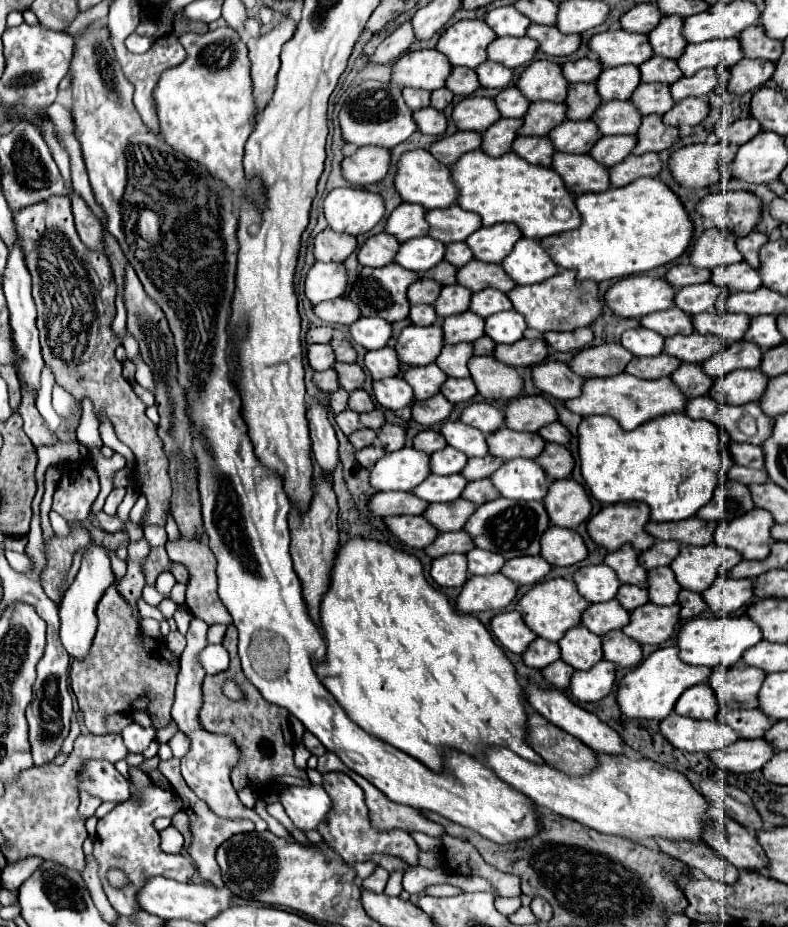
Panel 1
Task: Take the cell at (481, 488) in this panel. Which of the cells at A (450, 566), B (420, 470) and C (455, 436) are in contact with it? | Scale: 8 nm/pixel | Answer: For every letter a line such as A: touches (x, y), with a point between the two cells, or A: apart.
A: apart
B: apart
C: apart

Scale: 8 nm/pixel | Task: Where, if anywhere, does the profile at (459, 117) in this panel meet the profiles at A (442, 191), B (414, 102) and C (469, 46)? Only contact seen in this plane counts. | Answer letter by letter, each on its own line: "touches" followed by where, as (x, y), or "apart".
A: apart
B: apart
C: apart

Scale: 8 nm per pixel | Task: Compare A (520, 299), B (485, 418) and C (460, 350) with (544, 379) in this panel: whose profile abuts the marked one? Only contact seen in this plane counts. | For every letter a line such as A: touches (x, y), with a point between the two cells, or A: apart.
A: apart
B: apart
C: apart

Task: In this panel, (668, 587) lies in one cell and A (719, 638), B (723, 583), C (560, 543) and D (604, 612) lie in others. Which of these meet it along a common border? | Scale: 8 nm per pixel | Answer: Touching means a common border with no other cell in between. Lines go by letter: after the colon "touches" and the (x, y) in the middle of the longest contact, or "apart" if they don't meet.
A: apart
B: apart
C: apart
D: apart

